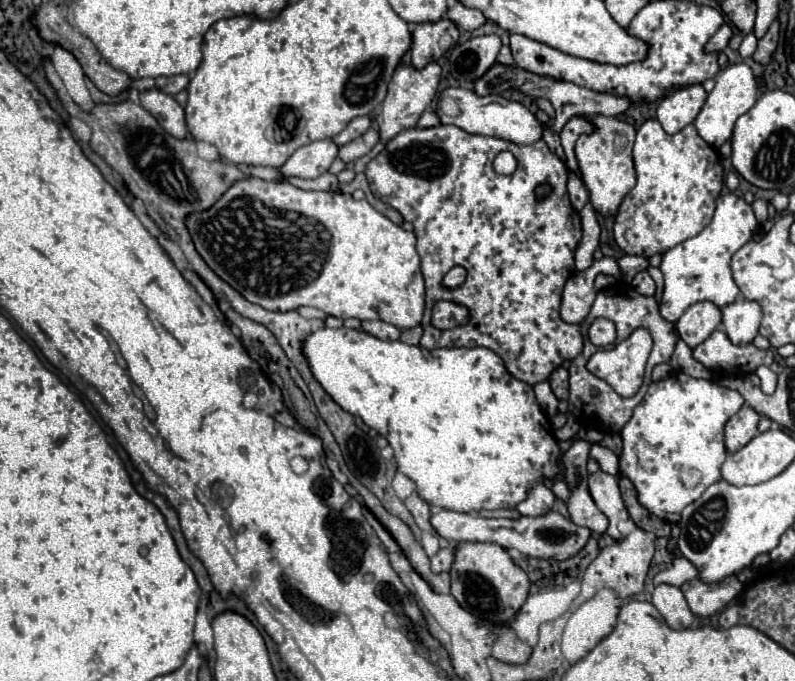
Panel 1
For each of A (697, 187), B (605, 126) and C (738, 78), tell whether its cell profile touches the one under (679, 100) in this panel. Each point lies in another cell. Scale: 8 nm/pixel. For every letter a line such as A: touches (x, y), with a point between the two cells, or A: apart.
A: touches (668, 132)
B: apart
C: touches (700, 109)

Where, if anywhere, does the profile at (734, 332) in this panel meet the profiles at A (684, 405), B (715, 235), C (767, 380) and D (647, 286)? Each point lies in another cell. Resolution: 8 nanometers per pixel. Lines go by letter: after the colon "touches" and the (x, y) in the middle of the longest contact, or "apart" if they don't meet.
A: apart
B: touches (731, 302)
C: apart
D: apart

